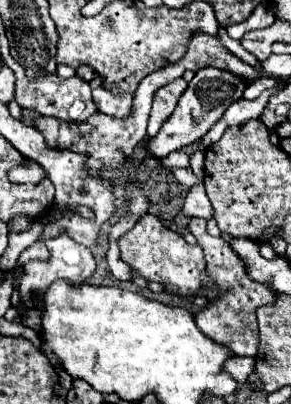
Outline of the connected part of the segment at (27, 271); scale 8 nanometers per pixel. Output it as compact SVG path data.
M58 236L58 238L46 240L46 248L48 248L48 252L50 252L50 258L48 258L48 260L30 260L30 262L26 262L24 268L22 268L24 272L22 272L20 288L18 288L18 290L20 290L22 302L24 302L28 308L30 308L30 306L36 306L36 300L32 298L32 292L34 292L34 290L42 294L54 280L60 280L60 278L70 280L70 282L86 282L86 280L92 276L94 268L96 268L96 262L94 262L92 252L90 252L86 246L70 240L70 236Z

